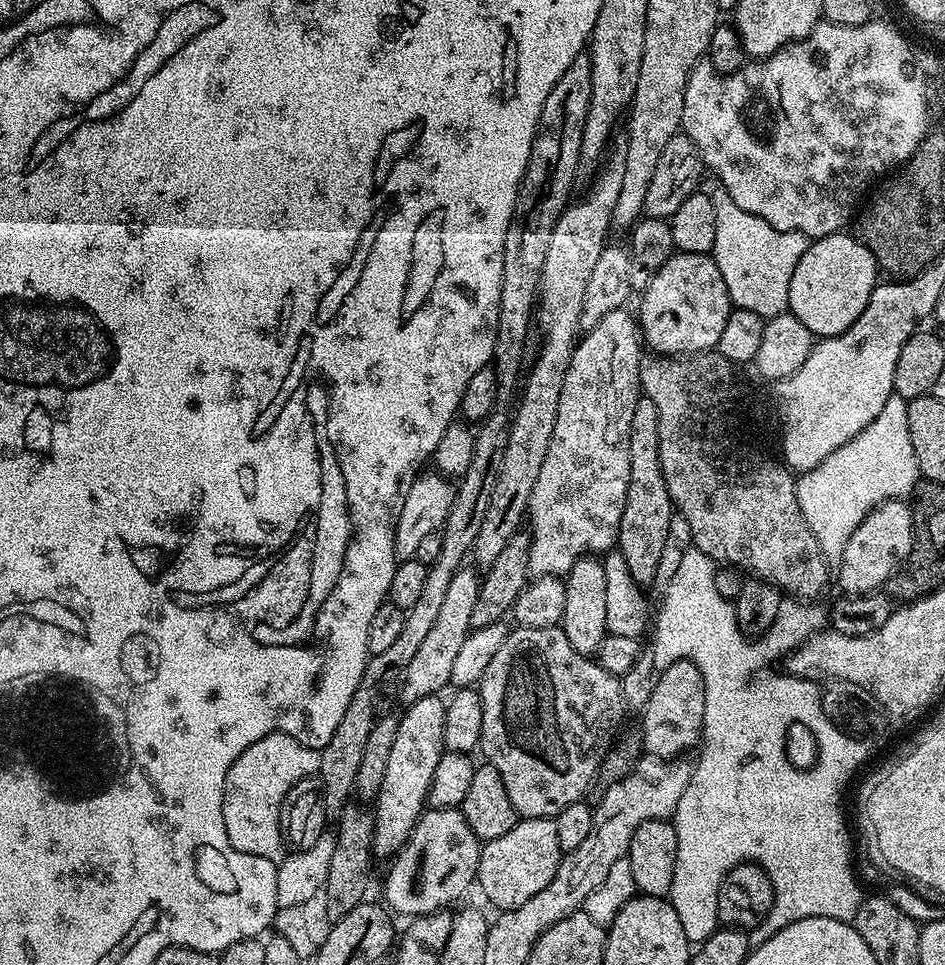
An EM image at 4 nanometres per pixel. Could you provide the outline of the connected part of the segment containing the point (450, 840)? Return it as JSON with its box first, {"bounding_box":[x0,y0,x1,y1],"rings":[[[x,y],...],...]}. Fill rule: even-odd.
{"bounding_box":[383,808,482,918],"rings":[[[428,808],[421,812],[414,830],[408,836],[408,841],[402,845],[399,852],[391,857],[388,873],[384,876],[383,903],[393,913],[415,918],[429,916],[431,912],[447,909],[448,904],[460,900],[468,892],[468,887],[476,884],[476,871],[480,861],[482,841],[470,830],[463,811],[460,808]]]}

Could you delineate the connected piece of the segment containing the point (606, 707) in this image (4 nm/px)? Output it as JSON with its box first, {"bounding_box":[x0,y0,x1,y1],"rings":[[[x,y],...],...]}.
{"bounding_box":[478,626,626,820],"rings":[[[516,626],[509,631],[506,642],[498,646],[498,654],[490,658],[478,691],[482,698],[479,751],[484,752],[483,759],[502,774],[506,794],[510,794],[517,817],[525,820],[555,818],[568,804],[584,800],[592,780],[594,784],[597,779],[601,762],[621,731],[620,719],[626,715],[620,677],[602,670],[593,657],[578,654],[559,626]]]}

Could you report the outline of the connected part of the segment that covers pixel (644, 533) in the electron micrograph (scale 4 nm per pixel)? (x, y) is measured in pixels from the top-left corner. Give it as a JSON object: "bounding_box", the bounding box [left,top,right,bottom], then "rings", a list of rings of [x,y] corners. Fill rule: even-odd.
{"bounding_box":[616,395,674,586],"rings":[[[641,395],[634,406],[634,414],[630,418],[628,449],[630,450],[630,480],[616,544],[622,558],[626,558],[626,566],[634,582],[647,586],[648,583],[651,585],[655,581],[658,562],[662,562],[662,546],[666,546],[666,534],[670,530],[674,509],[660,465],[658,410],[646,395]]]}

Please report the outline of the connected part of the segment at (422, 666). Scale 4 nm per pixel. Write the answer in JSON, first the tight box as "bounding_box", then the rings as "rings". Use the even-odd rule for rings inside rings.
{"bounding_box":[400,566,481,706],"rings":[[[462,566],[450,578],[450,586],[446,590],[446,599],[438,613],[434,626],[426,633],[418,651],[415,652],[410,666],[406,666],[400,688],[401,705],[407,706],[418,702],[418,698],[435,696],[443,693],[444,687],[452,684],[452,671],[454,670],[454,658],[458,655],[458,649],[462,647],[466,635],[466,625],[470,618],[470,610],[476,601],[476,595],[480,589],[481,577],[476,576],[475,567]]]}

